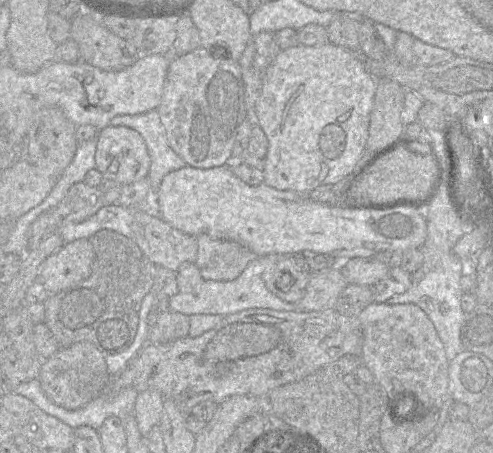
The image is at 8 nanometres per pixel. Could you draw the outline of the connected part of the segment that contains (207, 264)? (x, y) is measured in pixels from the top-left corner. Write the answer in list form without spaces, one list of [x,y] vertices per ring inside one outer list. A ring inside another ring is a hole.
[[[206,234],[197,236],[198,254],[195,262],[204,281],[232,281],[256,257],[241,244],[213,239]]]

